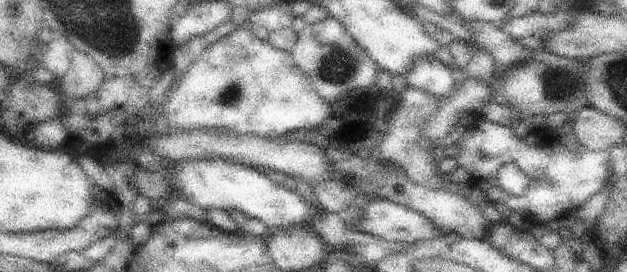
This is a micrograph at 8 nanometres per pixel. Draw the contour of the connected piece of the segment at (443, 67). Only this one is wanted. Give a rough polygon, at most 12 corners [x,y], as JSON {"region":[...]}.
{"region":[[446,56],[420,58],[406,84],[448,98],[454,70]]}

